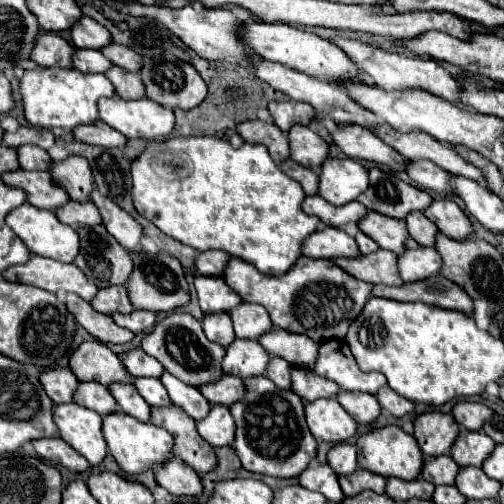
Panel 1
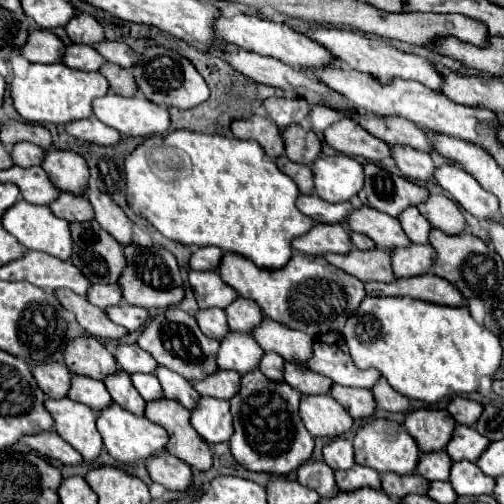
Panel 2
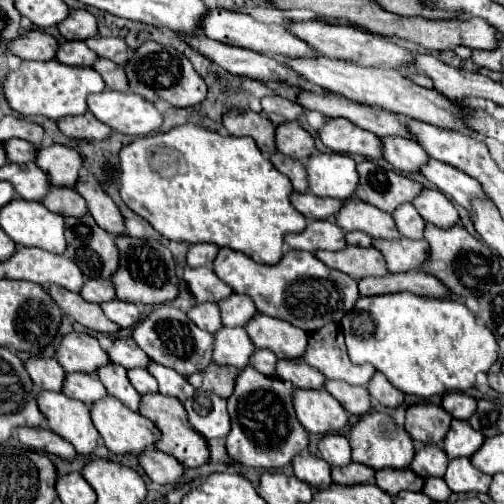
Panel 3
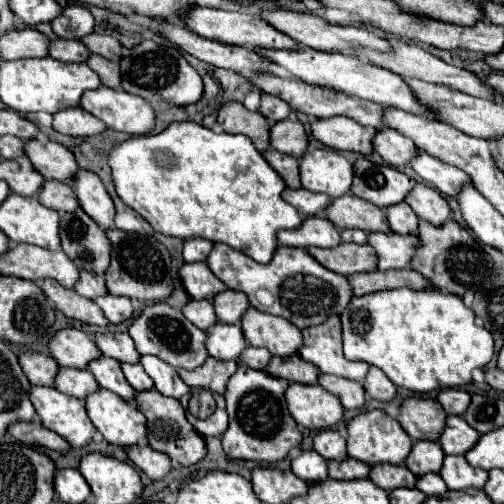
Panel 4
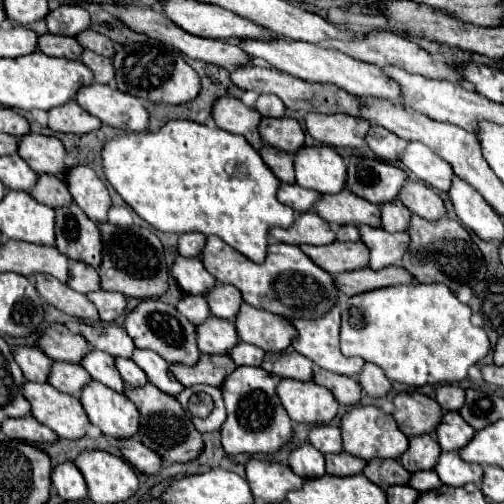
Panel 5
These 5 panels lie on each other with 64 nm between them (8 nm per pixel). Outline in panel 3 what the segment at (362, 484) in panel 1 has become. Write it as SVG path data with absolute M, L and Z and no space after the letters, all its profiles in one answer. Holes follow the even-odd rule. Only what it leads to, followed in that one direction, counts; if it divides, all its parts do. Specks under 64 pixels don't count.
M348 464L348 468L332 468L332 480L342 486L352 486L352 484L364 484L364 482L374 482L374 470L364 466L364 464Z

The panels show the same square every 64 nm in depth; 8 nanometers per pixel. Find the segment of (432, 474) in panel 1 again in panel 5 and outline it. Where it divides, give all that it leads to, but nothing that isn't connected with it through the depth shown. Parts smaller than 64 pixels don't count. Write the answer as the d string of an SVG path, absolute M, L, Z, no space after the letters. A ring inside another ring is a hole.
M422 434L416 438L410 438L408 450L400 456L402 466L408 472L416 470L432 470L436 466L436 460L440 456L440 446L430 434Z

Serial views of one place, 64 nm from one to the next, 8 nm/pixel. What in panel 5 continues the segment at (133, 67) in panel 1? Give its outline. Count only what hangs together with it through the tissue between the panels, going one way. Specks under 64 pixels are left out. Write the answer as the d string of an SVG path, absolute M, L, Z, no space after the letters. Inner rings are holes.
M94 30L80 32L80 34L76 36L76 40L78 40L78 44L80 44L82 48L90 48L92 52L96 52L96 54L100 54L100 56L106 56L106 58L112 58L112 56L114 56L112 42L110 42L106 36L94 32Z

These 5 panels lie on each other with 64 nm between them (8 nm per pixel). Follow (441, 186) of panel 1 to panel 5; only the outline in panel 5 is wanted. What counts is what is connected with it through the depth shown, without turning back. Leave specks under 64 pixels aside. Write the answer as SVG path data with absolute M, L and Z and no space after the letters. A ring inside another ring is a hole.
M370 126L366 136L366 146L386 162L398 162L398 154L404 150L406 144L408 142L404 142L402 138L380 126Z

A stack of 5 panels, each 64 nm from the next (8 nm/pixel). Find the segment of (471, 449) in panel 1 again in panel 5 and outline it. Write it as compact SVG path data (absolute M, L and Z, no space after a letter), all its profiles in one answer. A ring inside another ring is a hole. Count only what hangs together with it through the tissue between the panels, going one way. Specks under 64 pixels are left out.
M444 412L440 424L436 426L436 440L442 450L458 452L472 440L476 430L464 422L464 418L458 412Z

